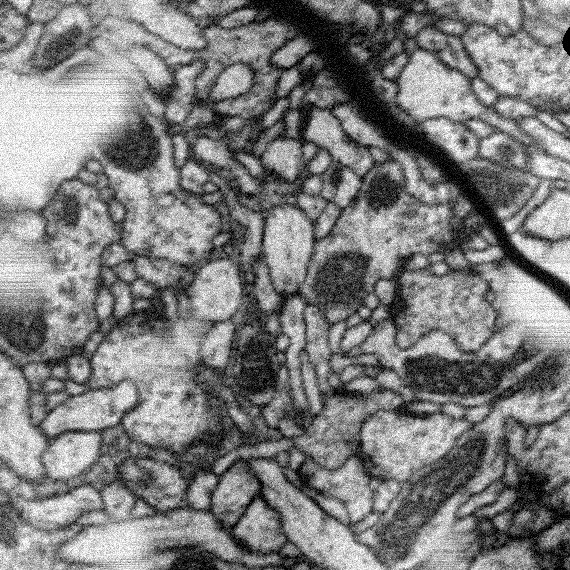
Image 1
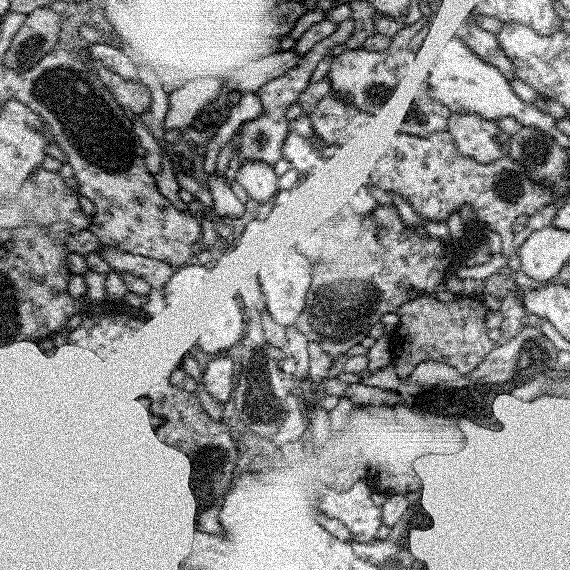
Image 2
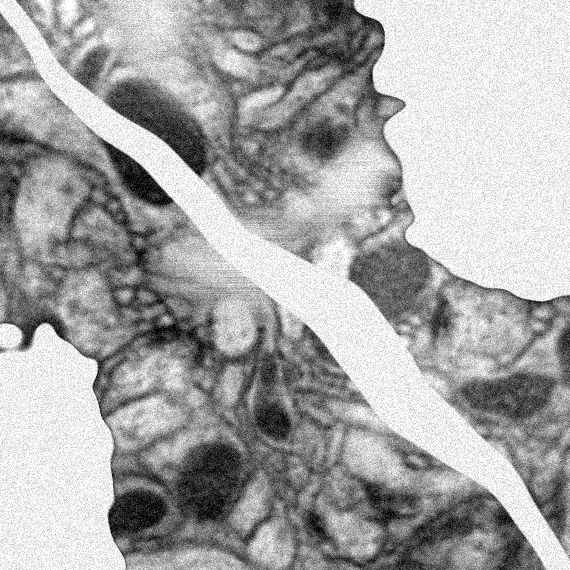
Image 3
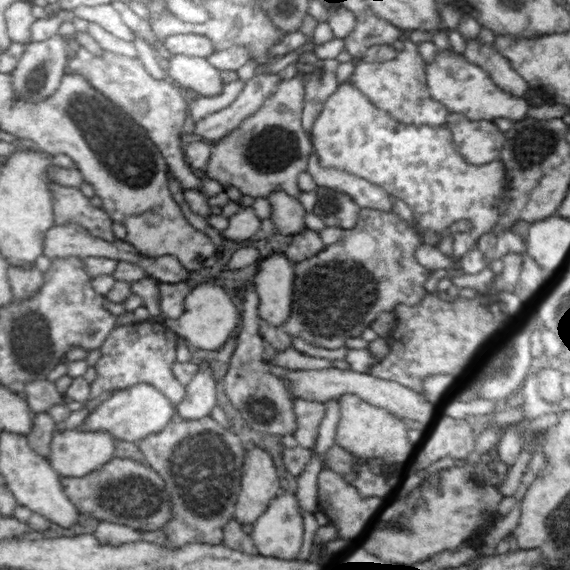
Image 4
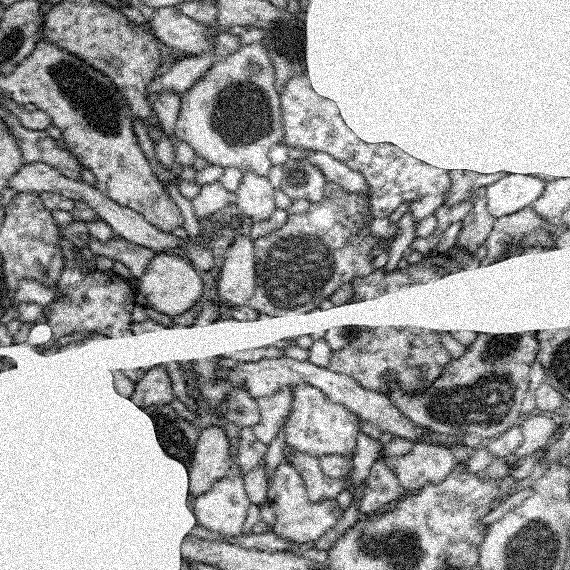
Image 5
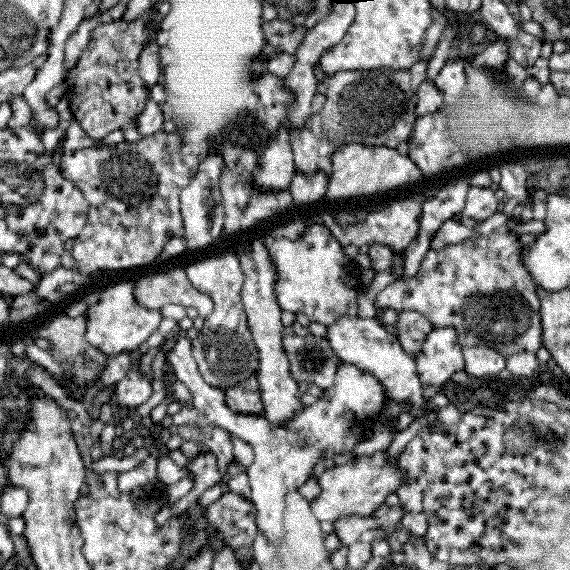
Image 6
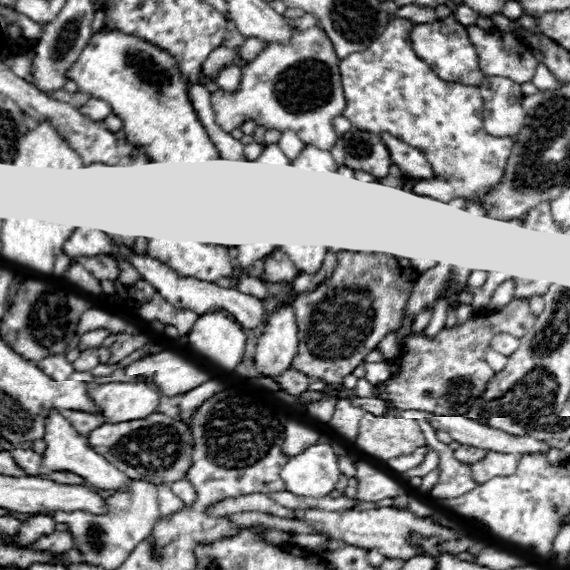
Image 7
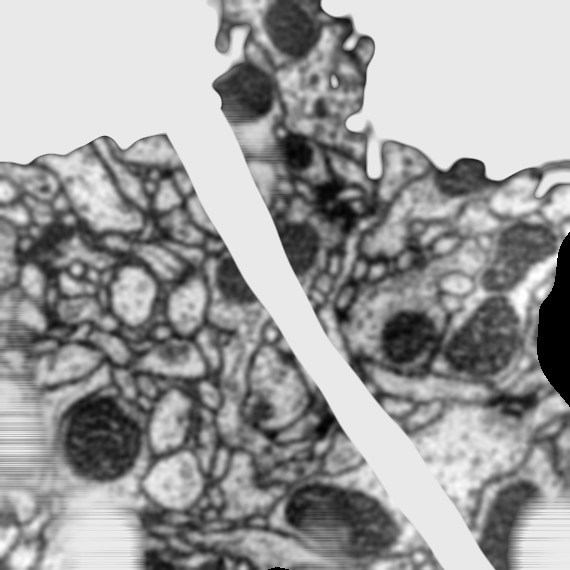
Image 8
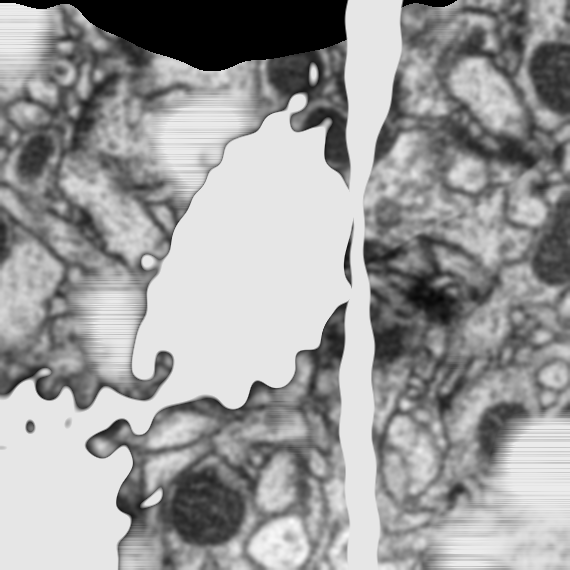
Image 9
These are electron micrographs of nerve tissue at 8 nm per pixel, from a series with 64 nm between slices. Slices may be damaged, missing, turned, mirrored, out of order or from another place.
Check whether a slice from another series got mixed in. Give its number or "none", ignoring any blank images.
6

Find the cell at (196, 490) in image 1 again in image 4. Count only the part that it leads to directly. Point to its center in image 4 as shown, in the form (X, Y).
(233, 537)

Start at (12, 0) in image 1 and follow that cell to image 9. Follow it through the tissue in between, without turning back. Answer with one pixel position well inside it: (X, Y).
(41, 90)

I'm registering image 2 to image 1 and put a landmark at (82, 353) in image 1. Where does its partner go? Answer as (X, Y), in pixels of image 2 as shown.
(55, 341)

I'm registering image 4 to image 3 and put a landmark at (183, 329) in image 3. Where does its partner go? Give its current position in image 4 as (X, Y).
(157, 322)

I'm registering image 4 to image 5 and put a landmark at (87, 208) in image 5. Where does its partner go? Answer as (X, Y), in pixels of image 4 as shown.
(126, 265)

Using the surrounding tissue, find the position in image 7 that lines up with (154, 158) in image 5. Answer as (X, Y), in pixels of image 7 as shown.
(215, 131)

